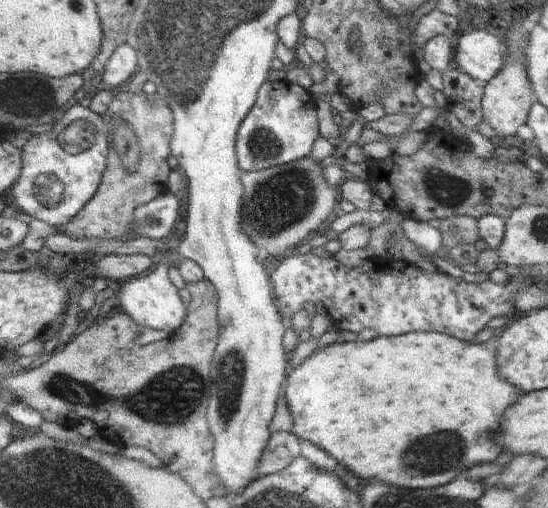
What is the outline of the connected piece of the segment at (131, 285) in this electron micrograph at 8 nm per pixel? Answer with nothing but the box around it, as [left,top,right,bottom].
[113,262,188,332]

